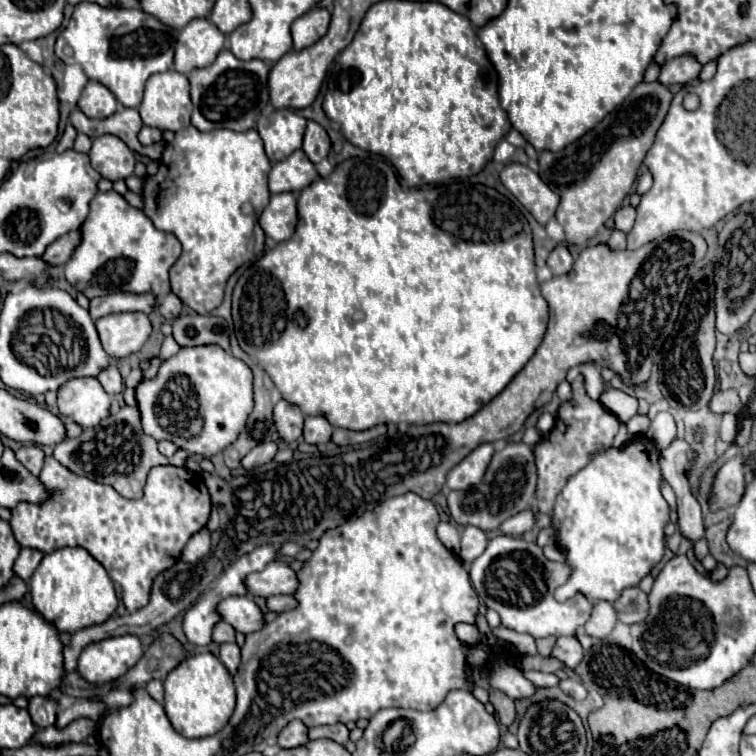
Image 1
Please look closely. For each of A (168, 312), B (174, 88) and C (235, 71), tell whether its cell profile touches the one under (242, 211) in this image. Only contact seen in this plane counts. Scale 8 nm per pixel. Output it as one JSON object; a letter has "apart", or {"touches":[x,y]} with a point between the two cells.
{"A":{"touches":[178,298]},"B":{"touches":[183,128]},"C":{"touches":[219,128]}}

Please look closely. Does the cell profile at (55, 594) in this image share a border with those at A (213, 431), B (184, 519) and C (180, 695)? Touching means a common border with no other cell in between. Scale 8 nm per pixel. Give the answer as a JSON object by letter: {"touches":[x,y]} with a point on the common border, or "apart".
{"A":"apart","B":{"touches":[91,557]},"C":"apart"}

